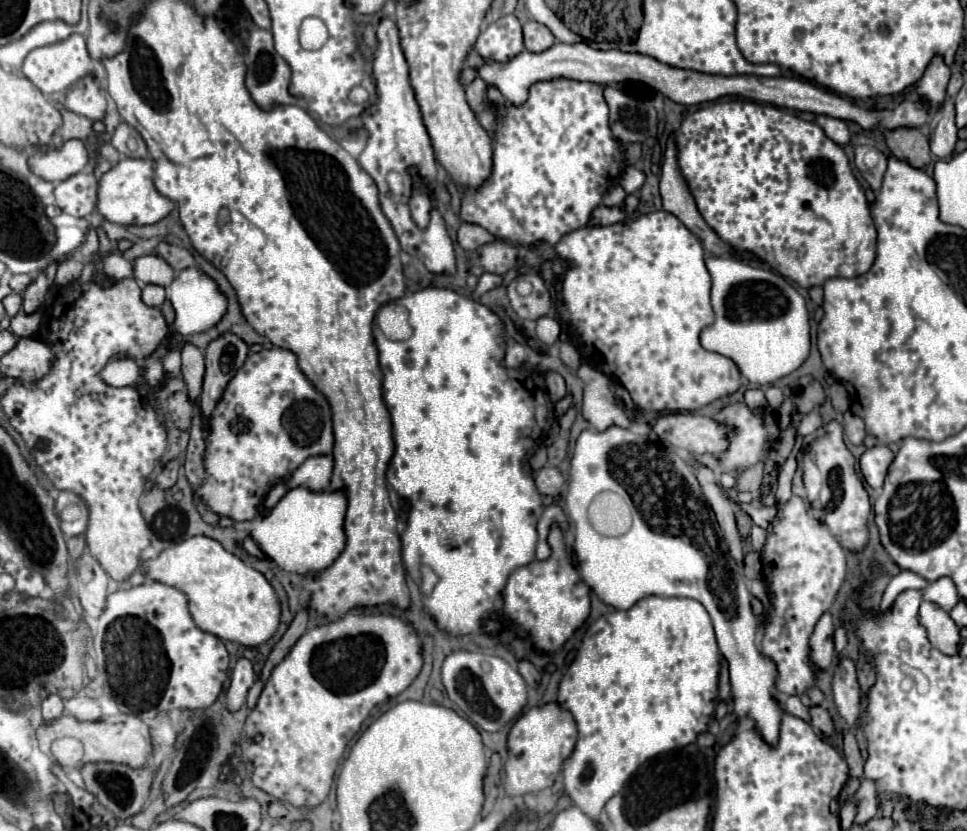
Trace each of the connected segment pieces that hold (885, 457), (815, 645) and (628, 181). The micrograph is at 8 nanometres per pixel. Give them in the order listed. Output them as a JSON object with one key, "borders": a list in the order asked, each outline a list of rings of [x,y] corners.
{"borders":[[[[875,445],[861,455],[861,459],[859,459],[861,475],[871,489],[875,489],[875,491],[881,489],[891,461],[893,461],[893,453],[885,445]]],[[[823,613],[821,619],[815,625],[815,631],[811,635],[811,659],[817,667],[827,669],[833,663],[835,649],[833,649],[833,617],[831,613]]],[[[627,167],[625,173],[623,173],[623,177],[621,177],[621,187],[623,187],[627,193],[635,193],[635,191],[643,185],[643,181],[645,181],[643,171],[639,171],[639,169],[635,169],[635,167]]]]}

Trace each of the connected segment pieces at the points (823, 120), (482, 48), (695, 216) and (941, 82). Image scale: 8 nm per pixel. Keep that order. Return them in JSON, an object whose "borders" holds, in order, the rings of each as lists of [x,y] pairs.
{"borders":[[[[819,115],[817,125],[825,131],[825,135],[829,135],[829,139],[833,139],[839,145],[847,145],[851,141],[851,131],[849,131],[847,123],[841,119],[831,119],[831,117]]],[[[505,15],[491,23],[475,41],[477,53],[485,63],[507,63],[519,55],[523,47],[521,25],[515,15]]],[[[669,135],[665,149],[665,163],[661,173],[661,197],[663,209],[673,213],[691,233],[695,233],[711,255],[731,255],[731,247],[717,237],[717,233],[705,223],[693,195],[677,165],[677,143],[675,135]]],[[[935,55],[917,85],[917,93],[929,99],[933,107],[939,107],[945,99],[945,87],[949,79],[951,79],[951,67],[943,61],[941,55]]]]}

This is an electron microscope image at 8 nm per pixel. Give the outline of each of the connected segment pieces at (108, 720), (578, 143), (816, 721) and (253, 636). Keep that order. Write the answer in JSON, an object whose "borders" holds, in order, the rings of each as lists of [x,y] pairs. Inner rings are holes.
{"borders":[[[[61,715],[59,719],[47,723],[43,721],[37,731],[37,741],[43,753],[51,753],[49,747],[55,739],[59,737],[75,737],[83,743],[85,755],[83,755],[83,765],[85,763],[123,763],[129,767],[143,767],[151,755],[151,739],[149,739],[149,729],[143,721],[139,721],[135,715],[113,715],[113,717],[103,717],[99,721],[79,721],[71,715]]],[[[563,77],[549,79],[549,81],[537,81],[535,85],[531,85],[529,99],[525,103],[521,103],[521,105],[509,103],[505,107],[497,107],[497,131],[491,137],[493,137],[493,167],[491,167],[491,175],[479,187],[475,187],[475,191],[465,187],[465,185],[459,187],[459,191],[463,195],[461,197],[461,213],[459,215],[461,215],[461,221],[479,225],[479,227],[491,231],[495,237],[511,241],[511,243],[519,243],[519,245],[531,247],[537,241],[545,241],[549,245],[555,245],[563,235],[585,227],[589,217],[591,217],[591,213],[593,213],[593,209],[601,203],[605,191],[619,183],[619,177],[621,177],[621,171],[623,171],[621,143],[611,133],[609,107],[607,107],[605,97],[603,97],[603,87],[597,85],[597,83],[581,83],[581,81],[571,81],[571,79],[563,79]]],[[[813,707],[813,709],[811,709],[811,723],[813,723],[813,727],[817,727],[823,735],[827,735],[827,737],[833,737],[833,735],[835,735],[835,727],[833,727],[831,715],[829,715],[825,709]]],[[[189,537],[165,549],[157,559],[145,561],[145,571],[149,579],[181,589],[189,599],[195,625],[223,641],[259,647],[269,641],[279,627],[281,603],[275,589],[259,571],[247,567],[215,539]]]]}

